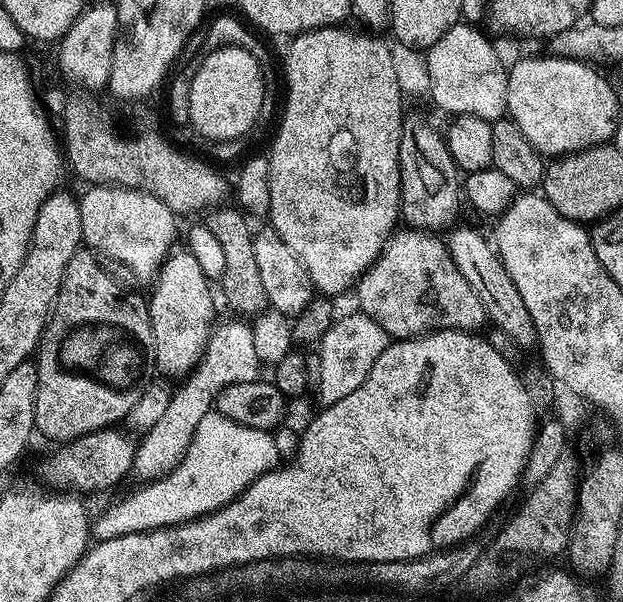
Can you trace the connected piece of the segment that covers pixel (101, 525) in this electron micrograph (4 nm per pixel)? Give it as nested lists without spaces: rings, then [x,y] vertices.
[[[212,410],[200,418],[200,426],[196,426],[192,442],[176,470],[159,480],[143,483],[138,486],[142,488],[128,493],[123,500],[116,501],[111,508],[93,517],[93,539],[120,538],[120,534],[147,532],[163,528],[165,524],[183,524],[197,516],[206,516],[225,504],[231,504],[249,484],[256,482],[256,478],[279,467],[279,464],[280,457],[270,432],[240,426]]]

